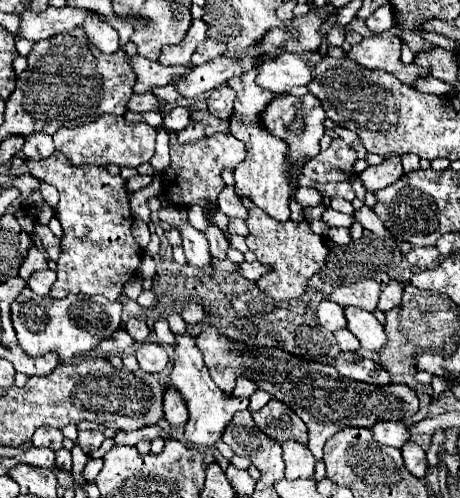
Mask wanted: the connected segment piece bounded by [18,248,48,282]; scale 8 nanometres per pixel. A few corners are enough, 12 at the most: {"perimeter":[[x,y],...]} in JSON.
{"perimeter":[[30,248],[18,276],[28,282],[36,270],[48,268],[36,248]]}

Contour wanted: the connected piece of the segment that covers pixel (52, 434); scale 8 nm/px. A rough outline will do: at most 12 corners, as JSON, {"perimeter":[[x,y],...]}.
{"perimeter":[[50,426],[36,428],[34,446],[62,448],[62,432]]}

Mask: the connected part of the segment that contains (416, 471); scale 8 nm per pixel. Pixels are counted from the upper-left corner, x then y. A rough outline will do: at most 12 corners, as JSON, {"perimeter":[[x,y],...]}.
{"perimeter":[[416,442],[402,446],[406,470],[426,476],[426,452]]}

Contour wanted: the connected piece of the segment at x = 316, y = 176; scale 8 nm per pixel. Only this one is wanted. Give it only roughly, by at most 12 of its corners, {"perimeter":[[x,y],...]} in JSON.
{"perimeter":[[334,138],[304,166],[316,182],[342,182],[354,176],[354,148]]}

